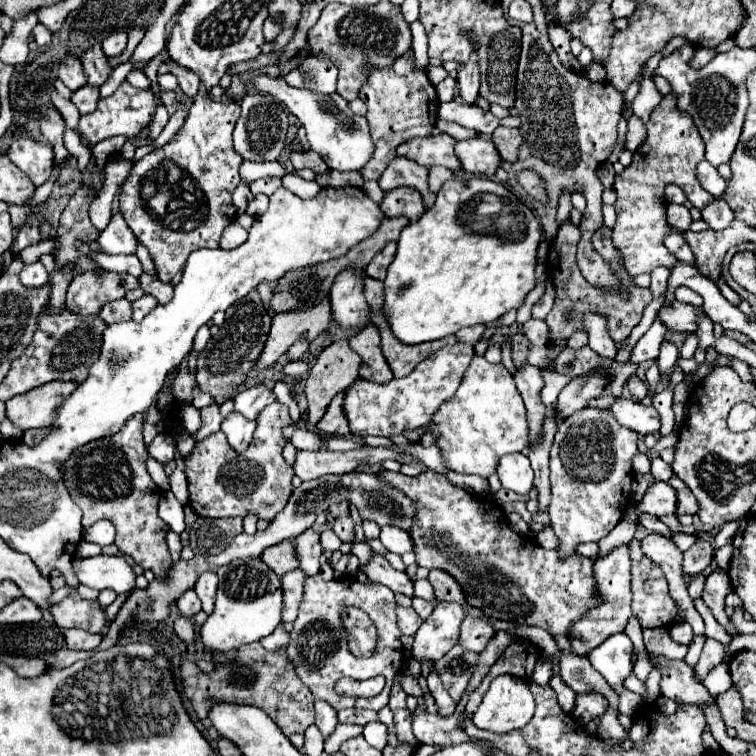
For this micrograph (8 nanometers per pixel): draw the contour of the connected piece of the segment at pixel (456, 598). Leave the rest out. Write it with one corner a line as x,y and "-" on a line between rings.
432,569
428,575
428,581
432,583
438,601
454,601
454,603
466,605
466,595
462,591
462,585
450,573

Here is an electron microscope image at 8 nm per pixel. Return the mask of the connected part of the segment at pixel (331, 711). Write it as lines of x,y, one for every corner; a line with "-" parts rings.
320,699
314,701
314,707
316,707
316,727
320,729
324,739
328,739
334,733
336,725
338,725
336,709
330,707
326,701
320,701

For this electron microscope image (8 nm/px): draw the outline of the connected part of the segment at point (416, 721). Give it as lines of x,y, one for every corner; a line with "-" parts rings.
465,691
465,695
456,707
456,715
450,719
442,719
440,715
430,715
422,711
414,711
412,715
412,727
414,737
420,745
434,745
434,747
446,747
454,743
468,741
470,737
464,733
464,729
458,727
458,715
466,707
472,692

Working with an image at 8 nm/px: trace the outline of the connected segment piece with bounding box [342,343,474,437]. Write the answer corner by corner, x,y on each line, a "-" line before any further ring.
456,343
452,347
444,347
442,351
436,351
430,359
422,361
408,377
392,379
386,385
370,383
358,377
344,391
344,403
342,403
352,435
394,437
394,435
402,435
404,431
426,427
430,423
430,415
434,415
442,399
446,399
458,389
462,375
468,369
472,357
474,357
474,347

